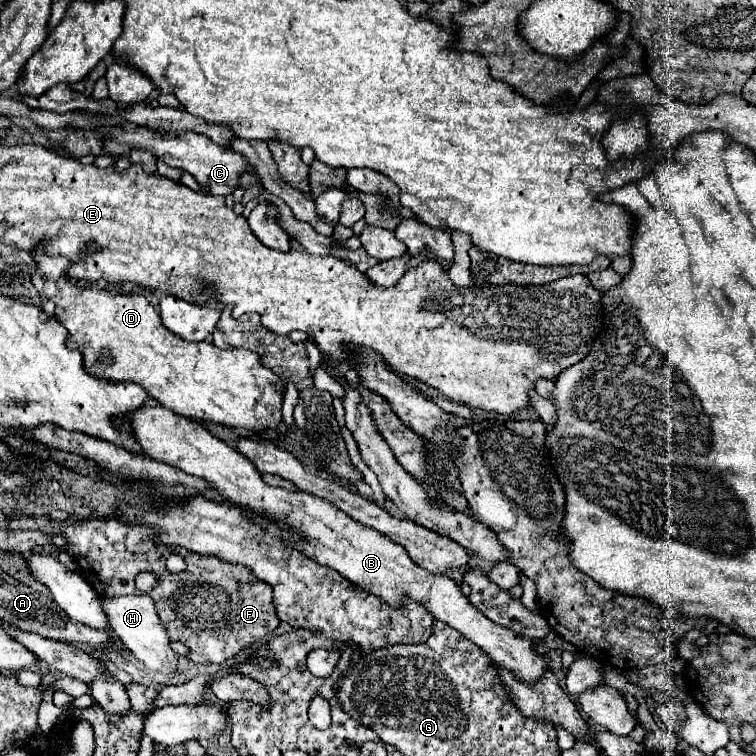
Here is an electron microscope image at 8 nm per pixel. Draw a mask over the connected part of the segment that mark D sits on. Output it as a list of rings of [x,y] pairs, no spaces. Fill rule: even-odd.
[[[36,245],[32,283],[42,299],[56,303],[56,319],[68,329],[68,345],[84,355],[84,367],[94,377],[138,383],[172,413],[190,419],[208,419],[256,433],[280,423],[282,381],[264,367],[260,355],[248,349],[218,349],[210,341],[184,341],[164,329],[160,313],[144,295],[126,295],[116,289],[92,289],[68,279],[70,259],[50,255]]]

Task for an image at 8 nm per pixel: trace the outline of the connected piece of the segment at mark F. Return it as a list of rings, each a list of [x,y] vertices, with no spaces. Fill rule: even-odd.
[[[180,549],[186,557],[186,571],[180,573],[180,581],[168,581],[160,589],[152,591],[158,617],[168,629],[172,641],[184,641],[192,653],[194,663],[224,663],[238,651],[272,635],[280,619],[274,609],[272,587],[252,577],[242,565],[220,561],[216,555],[198,555]]]

